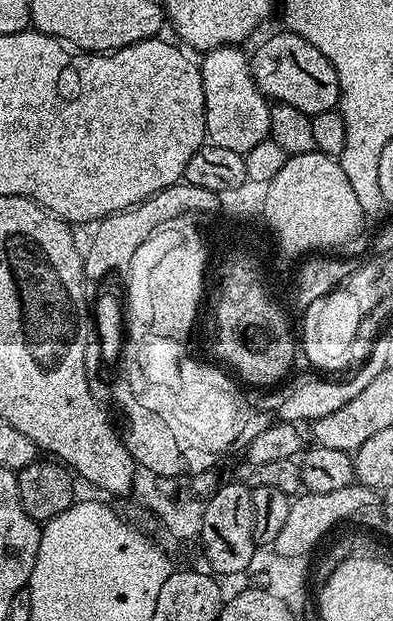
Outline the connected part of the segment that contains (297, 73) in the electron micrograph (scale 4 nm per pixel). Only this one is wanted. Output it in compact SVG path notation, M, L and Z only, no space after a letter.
M285 29L279 31L279 35L268 36L249 56L250 71L262 94L275 104L292 105L309 116L335 110L339 89L332 61L304 37Z

